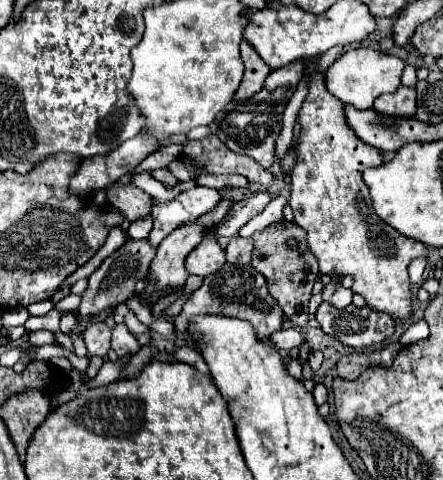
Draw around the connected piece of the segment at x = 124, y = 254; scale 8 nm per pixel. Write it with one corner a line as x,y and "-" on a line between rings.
128,239
124,247
120,247
118,251
114,251
90,277
88,277
88,287
82,293
82,303
78,307
78,319
80,321
88,321
92,317
96,317
100,311
116,307
120,303
124,303
128,297
134,295
134,285
138,279
144,279
148,273
148,267
152,263
152,257
156,255
156,249
152,249
152,245
148,245
148,241
134,241

